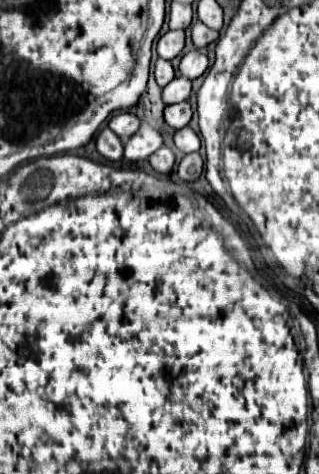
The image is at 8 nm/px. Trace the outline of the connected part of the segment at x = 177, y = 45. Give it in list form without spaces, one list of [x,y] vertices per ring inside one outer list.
[[[167,31],[159,41],[157,41],[157,53],[161,59],[173,59],[177,57],[185,47],[185,33],[183,31]]]

